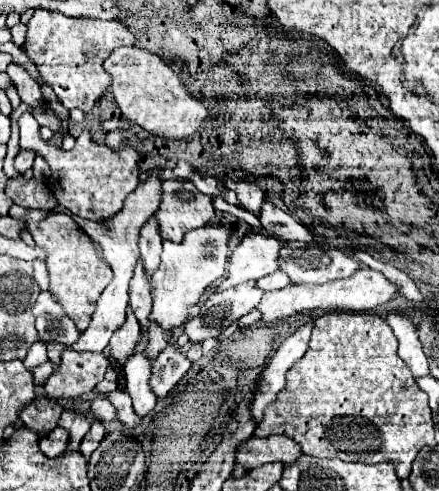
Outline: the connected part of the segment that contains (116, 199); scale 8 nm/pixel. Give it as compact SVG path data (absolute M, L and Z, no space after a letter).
M31 113L21 115L19 129L21 129L21 149L33 149L47 161L51 169L48 187L59 201L59 205L77 217L91 221L103 221L113 217L115 213L119 213L119 209L123 209L125 197L139 185L139 167L137 167L139 153L131 147L113 151L107 145L95 143L91 139L91 133L83 131L77 137L75 147L66 151L41 139L39 125Z

